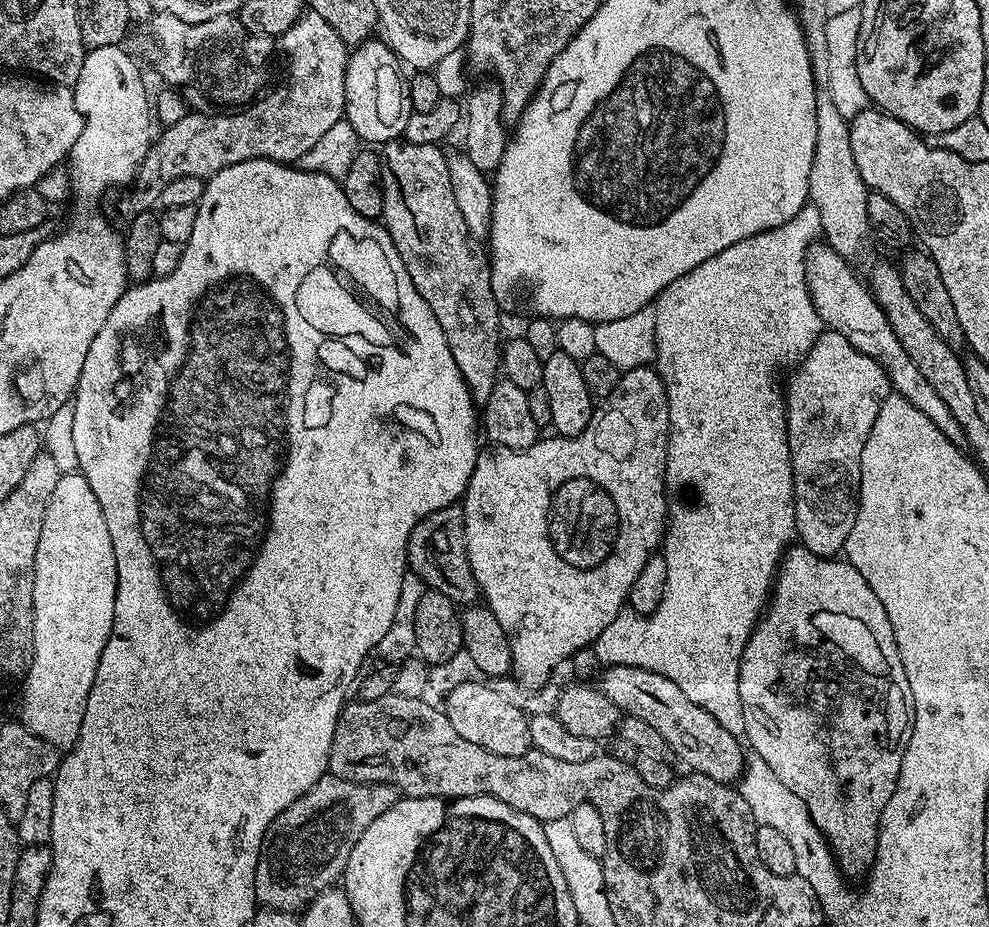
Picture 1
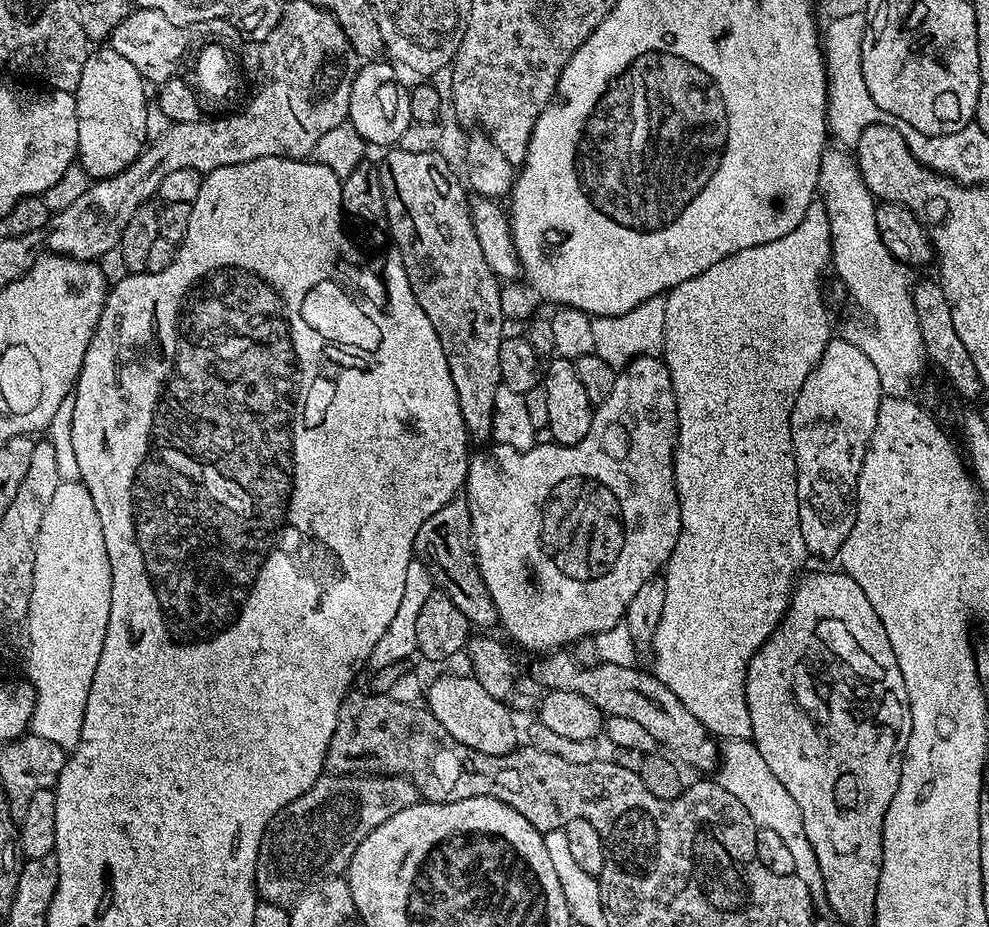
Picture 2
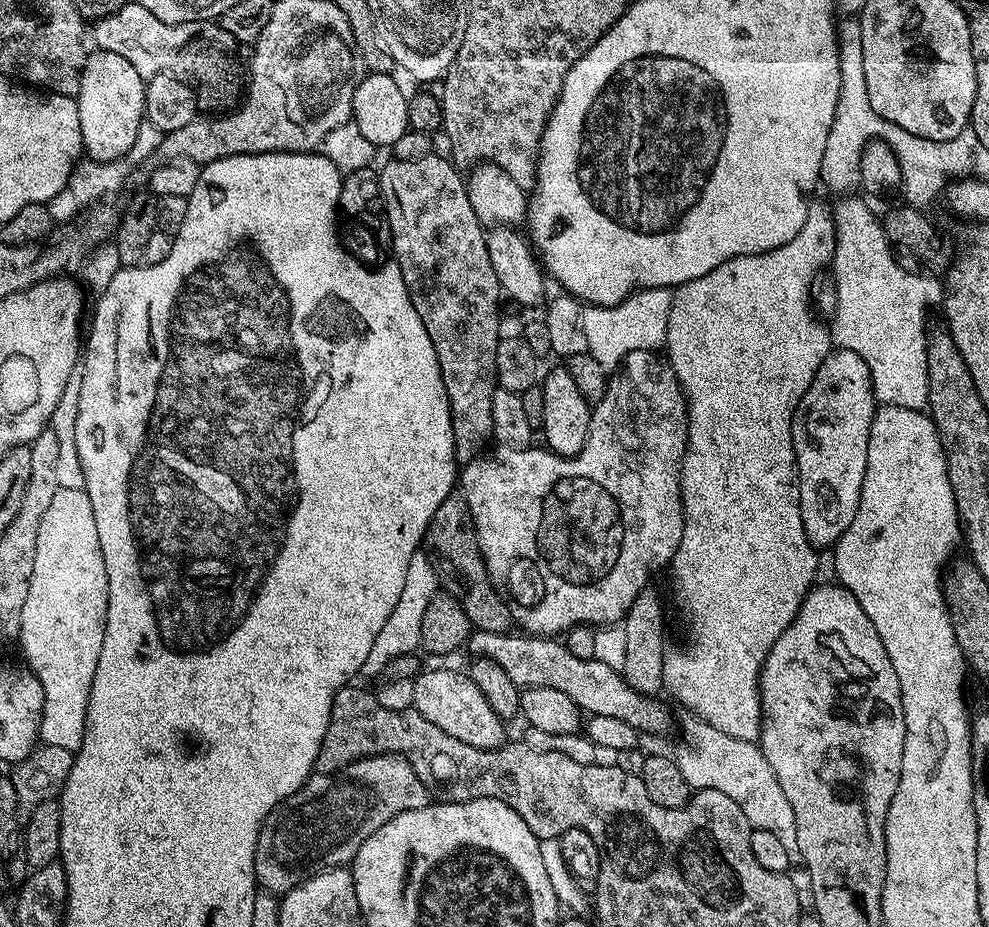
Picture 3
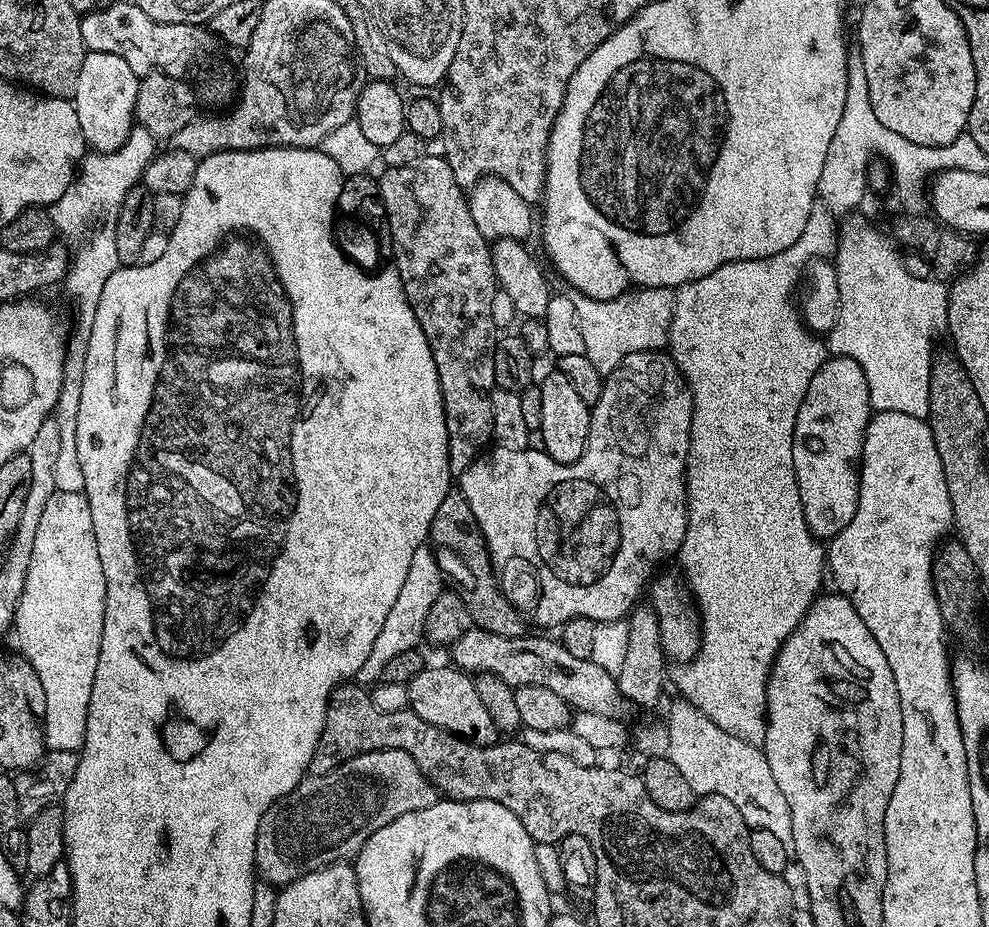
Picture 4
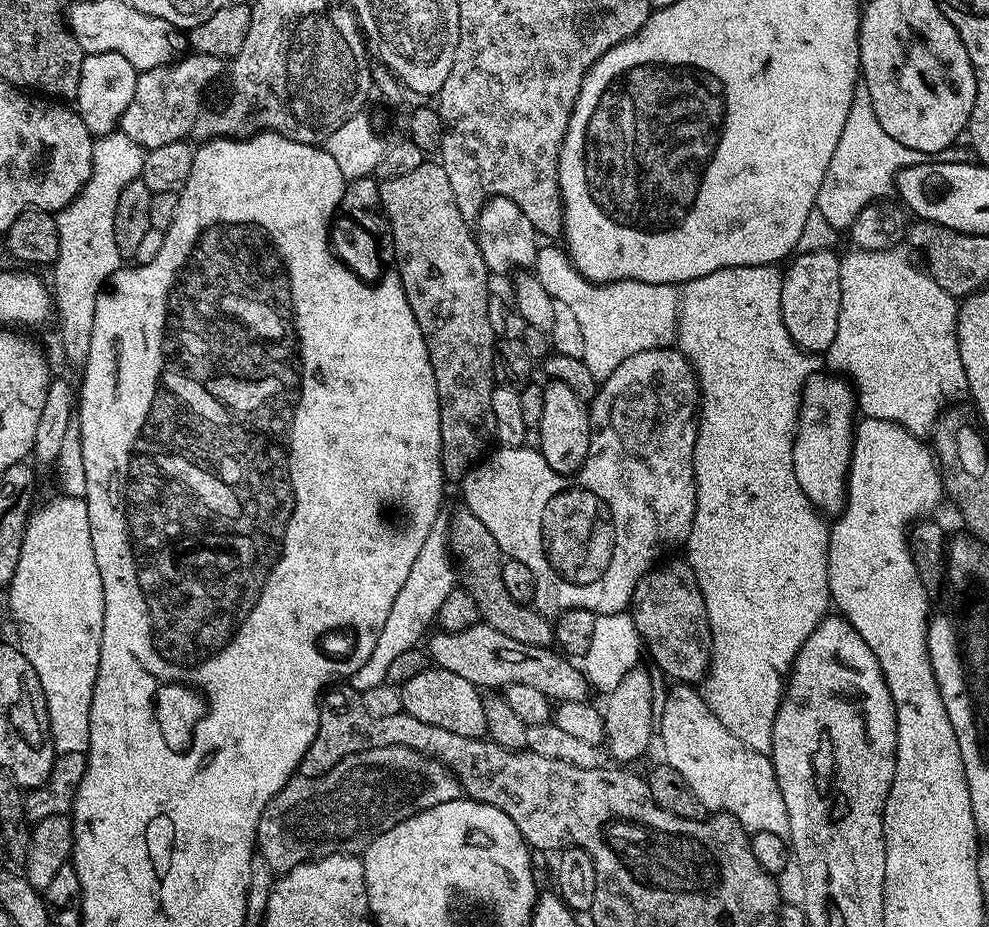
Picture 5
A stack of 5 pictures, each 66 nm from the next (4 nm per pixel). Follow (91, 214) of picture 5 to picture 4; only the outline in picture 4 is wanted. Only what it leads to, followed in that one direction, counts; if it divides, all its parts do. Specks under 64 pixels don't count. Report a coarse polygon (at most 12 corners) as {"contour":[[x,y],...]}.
{"contour":[[133,127],[89,151],[50,206],[70,238],[72,320],[54,419],[76,443],[102,283],[121,267],[110,218],[141,183],[157,137]]}

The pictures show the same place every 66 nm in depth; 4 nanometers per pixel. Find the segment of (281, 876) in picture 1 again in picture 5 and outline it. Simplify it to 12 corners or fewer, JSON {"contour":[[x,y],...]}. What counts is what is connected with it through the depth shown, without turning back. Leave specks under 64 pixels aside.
{"contour":[[388,745],[295,775],[262,810],[273,874],[363,853],[415,812],[457,775]]}

